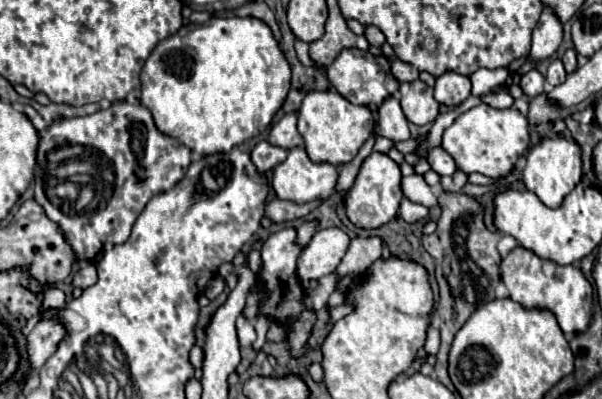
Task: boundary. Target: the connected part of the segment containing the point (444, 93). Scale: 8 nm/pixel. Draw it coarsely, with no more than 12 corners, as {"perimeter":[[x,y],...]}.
{"perimeter":[[447,71],[437,77],[435,99],[447,107],[471,95],[465,75]]}

